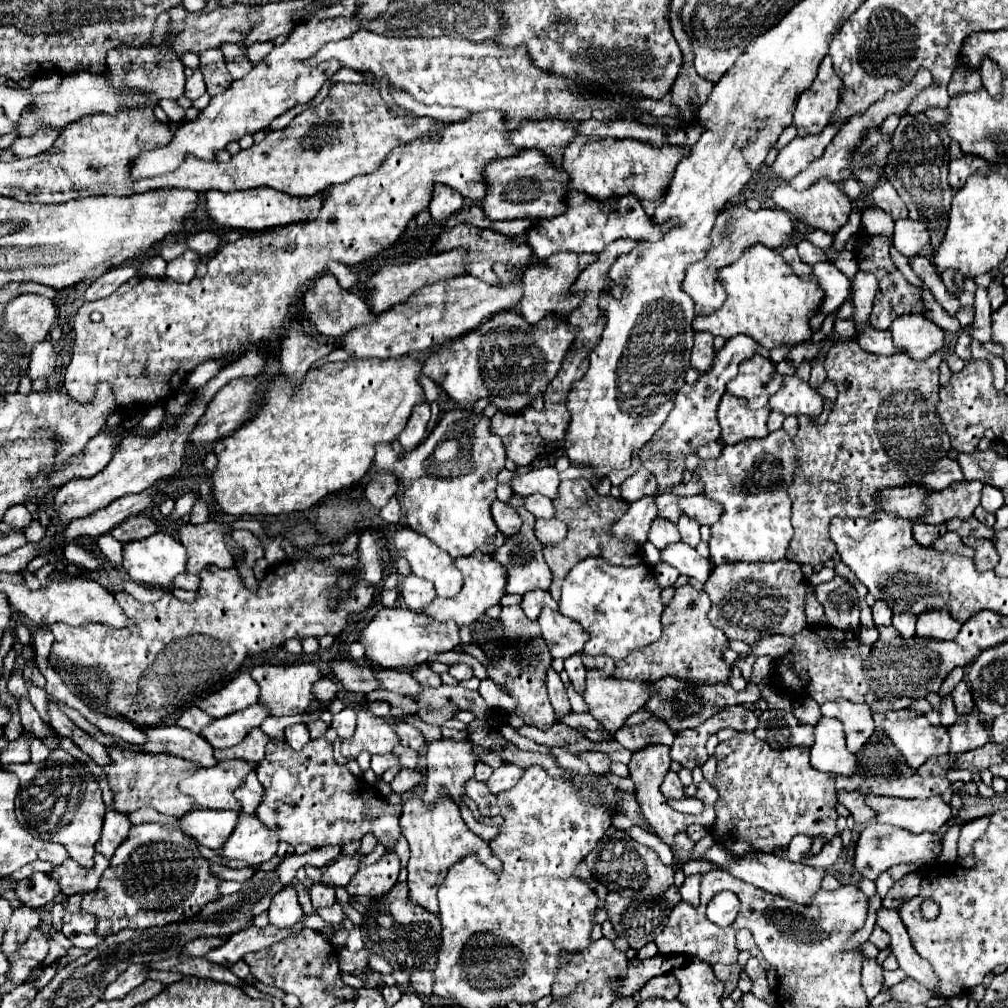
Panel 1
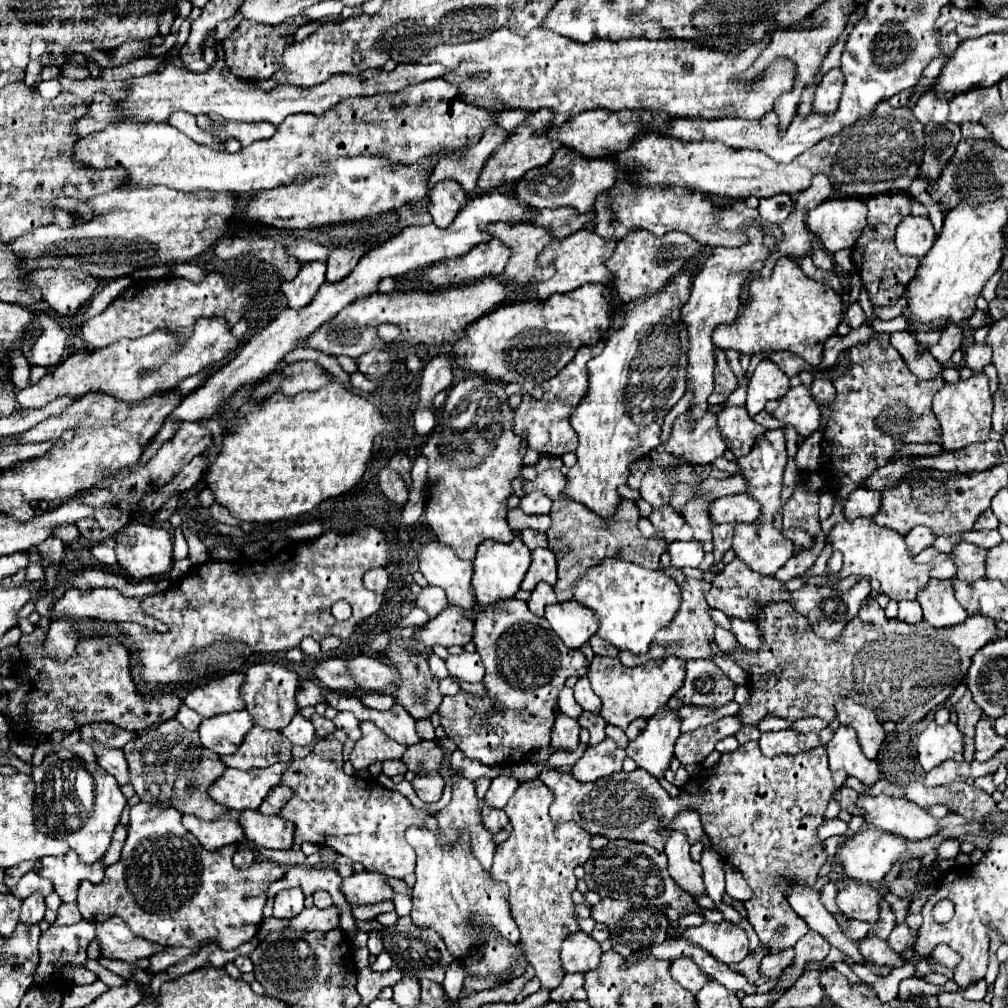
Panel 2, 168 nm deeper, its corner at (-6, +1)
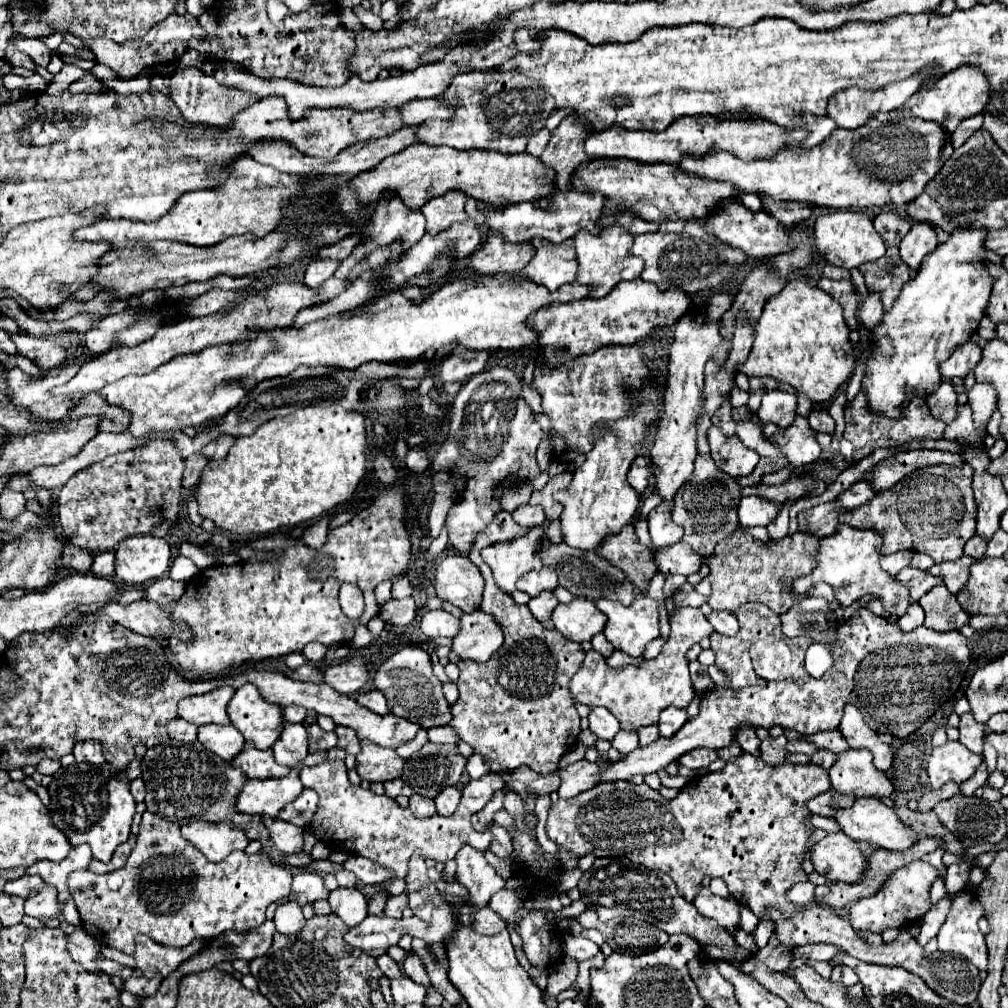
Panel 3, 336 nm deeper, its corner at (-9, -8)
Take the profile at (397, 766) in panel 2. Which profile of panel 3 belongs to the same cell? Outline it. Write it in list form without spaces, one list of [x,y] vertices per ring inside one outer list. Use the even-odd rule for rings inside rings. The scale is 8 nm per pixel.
[[[397,779],[397,781],[387,781],[385,783],[385,793],[389,795],[389,797],[399,797],[399,795],[405,795],[405,797],[411,797],[413,795],[413,789],[411,787],[407,787],[401,779]]]

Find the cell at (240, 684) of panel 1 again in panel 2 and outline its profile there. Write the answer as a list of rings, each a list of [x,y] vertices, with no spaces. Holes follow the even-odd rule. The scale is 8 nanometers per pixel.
[[[234,672],[220,680],[208,682],[204,686],[194,688],[186,698],[184,704],[192,710],[196,710],[204,718],[212,718],[218,714],[244,710],[242,700],[242,686],[244,686],[244,674]]]

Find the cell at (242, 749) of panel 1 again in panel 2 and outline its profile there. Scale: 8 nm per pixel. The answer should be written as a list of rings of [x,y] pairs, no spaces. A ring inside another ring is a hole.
[[[254,726],[246,734],[240,748],[230,756],[222,756],[220,760],[226,766],[240,768],[240,770],[266,768],[276,762],[288,762],[292,758],[290,748],[292,742],[288,742],[288,738],[284,738],[278,730],[266,730]]]

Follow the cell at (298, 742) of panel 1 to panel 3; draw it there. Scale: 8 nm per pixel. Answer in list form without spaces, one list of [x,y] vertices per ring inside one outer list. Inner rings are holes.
[[[283,721],[283,731],[279,735],[279,739],[273,743],[273,753],[277,763],[287,765],[287,767],[295,767],[299,765],[305,757],[307,757],[307,733],[305,727],[301,723],[289,723]]]

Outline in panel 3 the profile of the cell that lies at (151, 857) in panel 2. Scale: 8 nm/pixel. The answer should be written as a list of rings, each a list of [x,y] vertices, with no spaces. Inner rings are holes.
[[[145,813],[141,821],[141,831],[137,835],[137,845],[121,869],[105,875],[77,869],[69,875],[67,885],[77,905],[83,929],[101,945],[133,955],[135,935],[149,935],[161,945],[185,947],[197,937],[217,939],[231,929],[249,931],[265,921],[265,909],[271,903],[289,897],[291,877],[293,873],[289,865],[279,865],[279,861],[261,851],[255,855],[235,851],[225,861],[211,863],[209,859],[203,859],[203,855],[199,855],[199,851],[195,851],[195,847],[191,847],[191,843],[181,837],[177,823],[153,813]]]

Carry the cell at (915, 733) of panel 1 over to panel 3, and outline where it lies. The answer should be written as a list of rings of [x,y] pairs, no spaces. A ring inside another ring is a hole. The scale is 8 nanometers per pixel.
[[[947,741],[945,745],[935,747],[929,757],[927,765],[929,783],[933,785],[933,789],[943,787],[947,781],[955,781],[961,785],[977,771],[981,763],[983,763],[981,755],[971,753],[959,741]]]

